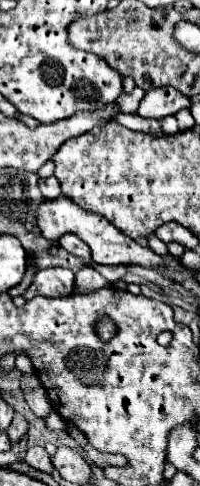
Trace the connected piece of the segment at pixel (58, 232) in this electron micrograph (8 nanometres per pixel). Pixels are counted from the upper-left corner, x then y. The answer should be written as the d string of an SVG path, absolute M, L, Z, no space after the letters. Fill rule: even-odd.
M58 195L58 199L54 201L42 201L38 205L38 227L40 233L44 237L62 237L64 233L74 233L78 237L84 237L84 241L88 243L88 247L92 249L92 261L98 265L142 265L146 269L160 269L160 267L170 267L176 271L184 271L180 259L176 257L160 257L156 255L152 249L138 245L134 239L122 235L114 225L108 223L108 219L102 219L102 215L98 213L90 213L90 211L82 211L82 207L70 203L70 199L66 199L66 195Z

